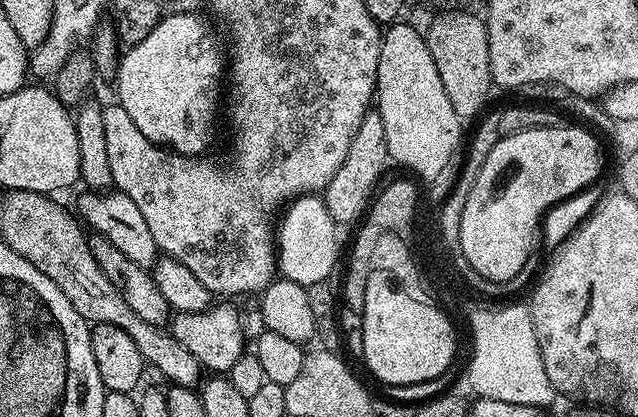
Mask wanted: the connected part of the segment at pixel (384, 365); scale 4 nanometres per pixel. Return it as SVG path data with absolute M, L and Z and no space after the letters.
M368 281L366 335L360 341L367 369L382 385L408 385L420 379L440 377L442 371L452 366L445 321L438 316L438 311L429 311L422 308L422 303L414 303L413 297L393 295L384 281Z

